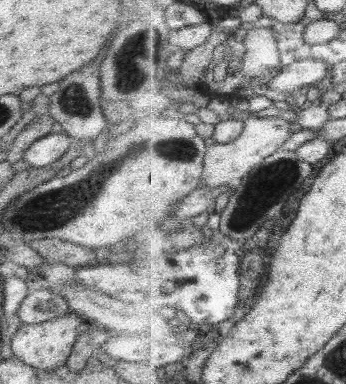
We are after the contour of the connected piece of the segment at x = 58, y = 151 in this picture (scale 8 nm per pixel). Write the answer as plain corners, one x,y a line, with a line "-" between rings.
64,131
61,133
49,133
38,138
25,149
23,160
29,164
31,168
43,168
49,164
53,164
59,160
69,147
75,144
75,141

